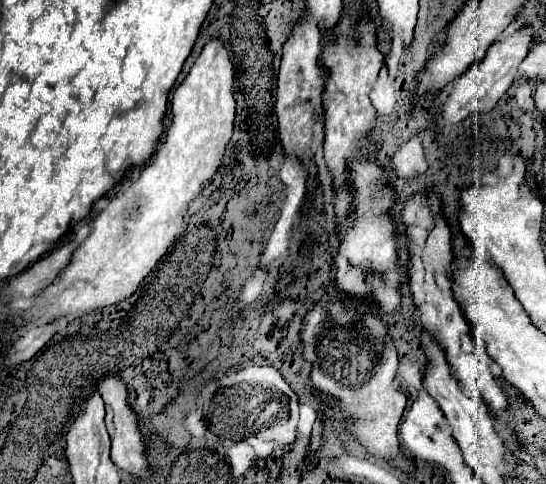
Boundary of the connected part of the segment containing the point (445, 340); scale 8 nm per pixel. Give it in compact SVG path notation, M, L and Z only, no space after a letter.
M424 194L412 196L402 212L402 220L408 226L408 248L412 254L408 268L410 288L414 294L414 302L420 308L424 328L428 330L432 340L444 350L446 360L454 370L454 378L462 390L470 390L474 386L492 412L508 410L508 398L490 370L492 358L486 354L478 338L472 336L464 314L460 314L460 304L452 294L452 278L448 276L448 272L452 272L454 256L450 246L450 228L440 216L440 200L436 196Z

